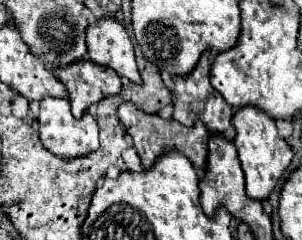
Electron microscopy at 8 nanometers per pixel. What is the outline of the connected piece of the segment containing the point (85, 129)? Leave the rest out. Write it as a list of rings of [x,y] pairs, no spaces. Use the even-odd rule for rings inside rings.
[[[43,98],[41,100],[41,114],[39,114],[39,138],[43,142],[43,146],[63,158],[63,160],[73,160],[73,158],[81,158],[81,156],[87,156],[91,152],[95,152],[99,148],[99,128],[97,128],[97,122],[89,116],[89,112],[85,112],[85,116],[81,120],[73,118],[71,114],[71,108],[69,108],[69,100],[63,98]]]

